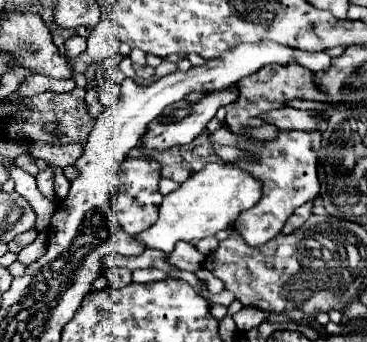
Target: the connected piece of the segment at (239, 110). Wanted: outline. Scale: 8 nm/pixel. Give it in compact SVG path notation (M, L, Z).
M267 65L265 69L241 79L237 83L239 87L239 99L233 105L227 105L227 117L225 117L225 125L229 129L233 129L233 133L239 133L243 127L259 127L263 125L259 121L259 115L269 111L269 109L281 109L285 105L287 99L311 99L311 101L321 101L321 93L317 93L317 89L313 89L313 73L305 67L299 65Z

